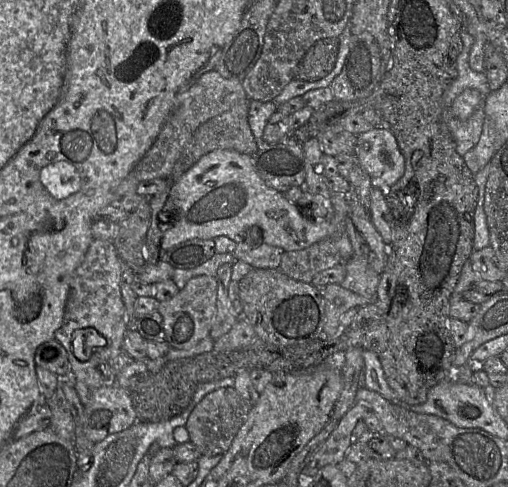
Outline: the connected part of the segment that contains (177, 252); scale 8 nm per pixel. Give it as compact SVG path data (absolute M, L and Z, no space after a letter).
M191 239L166 251L164 260L175 269L192 269L205 263L215 254L213 239Z

